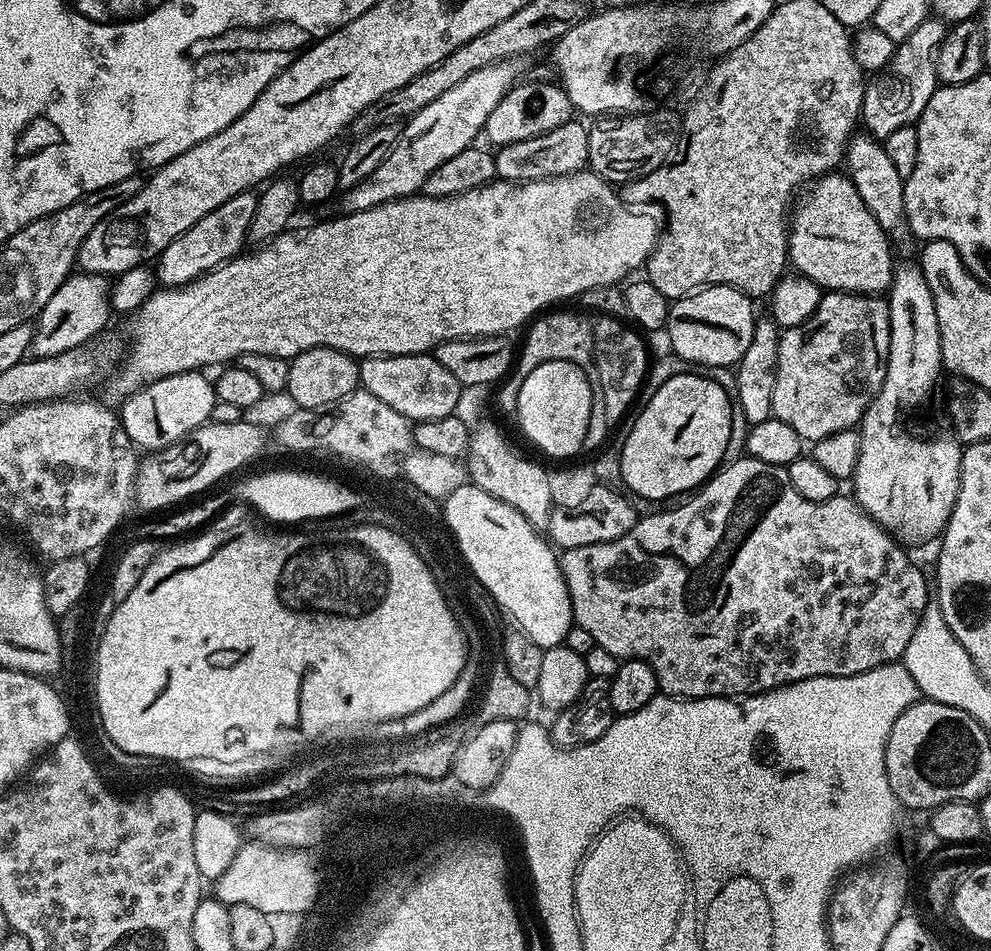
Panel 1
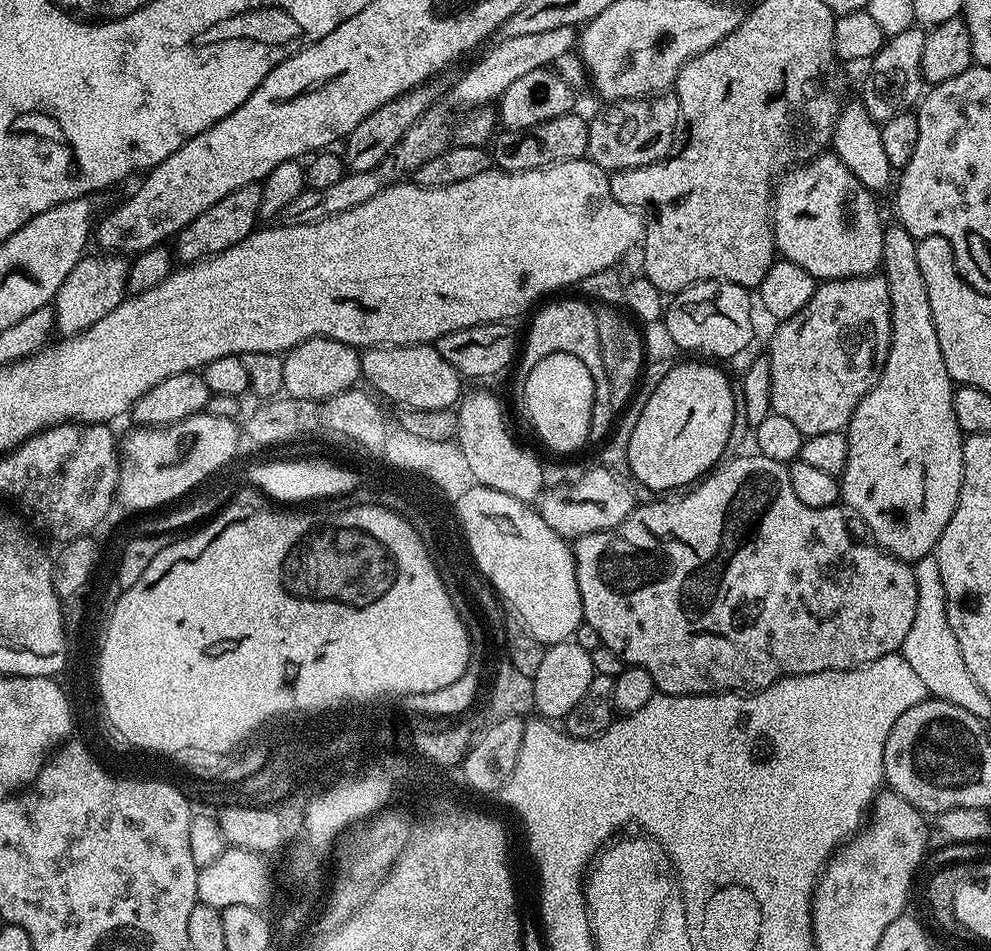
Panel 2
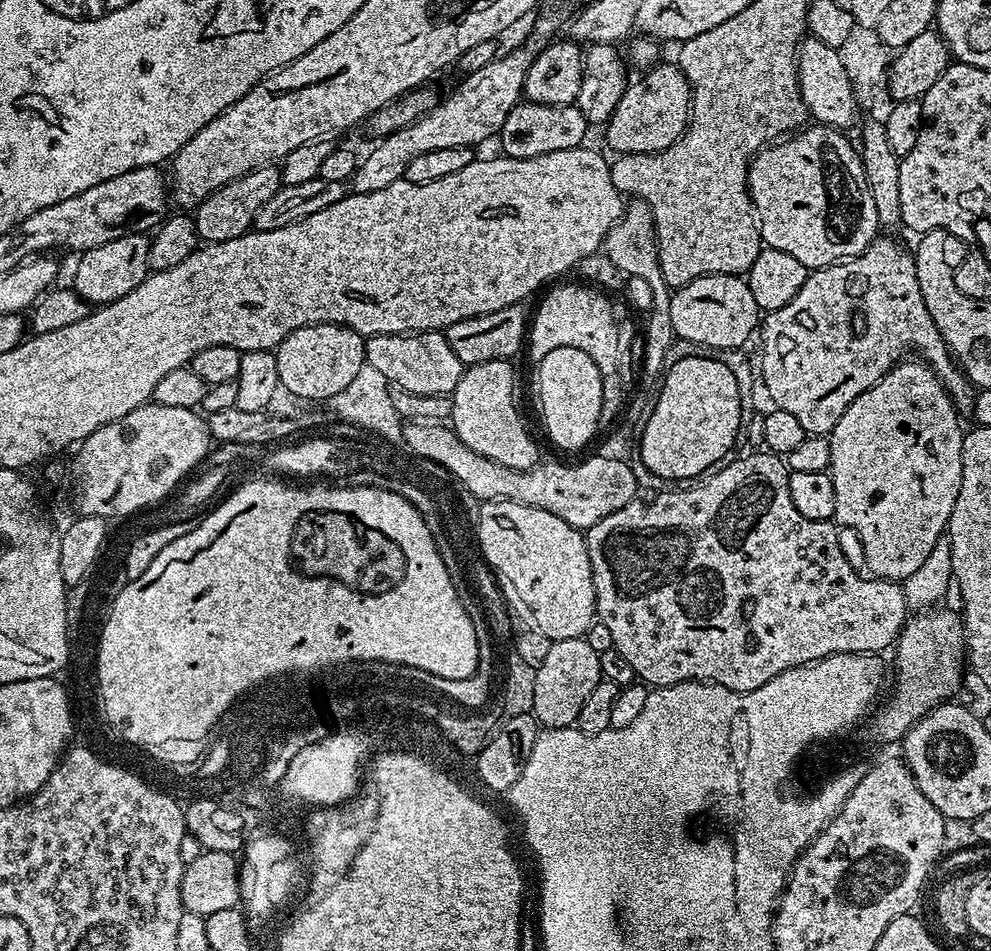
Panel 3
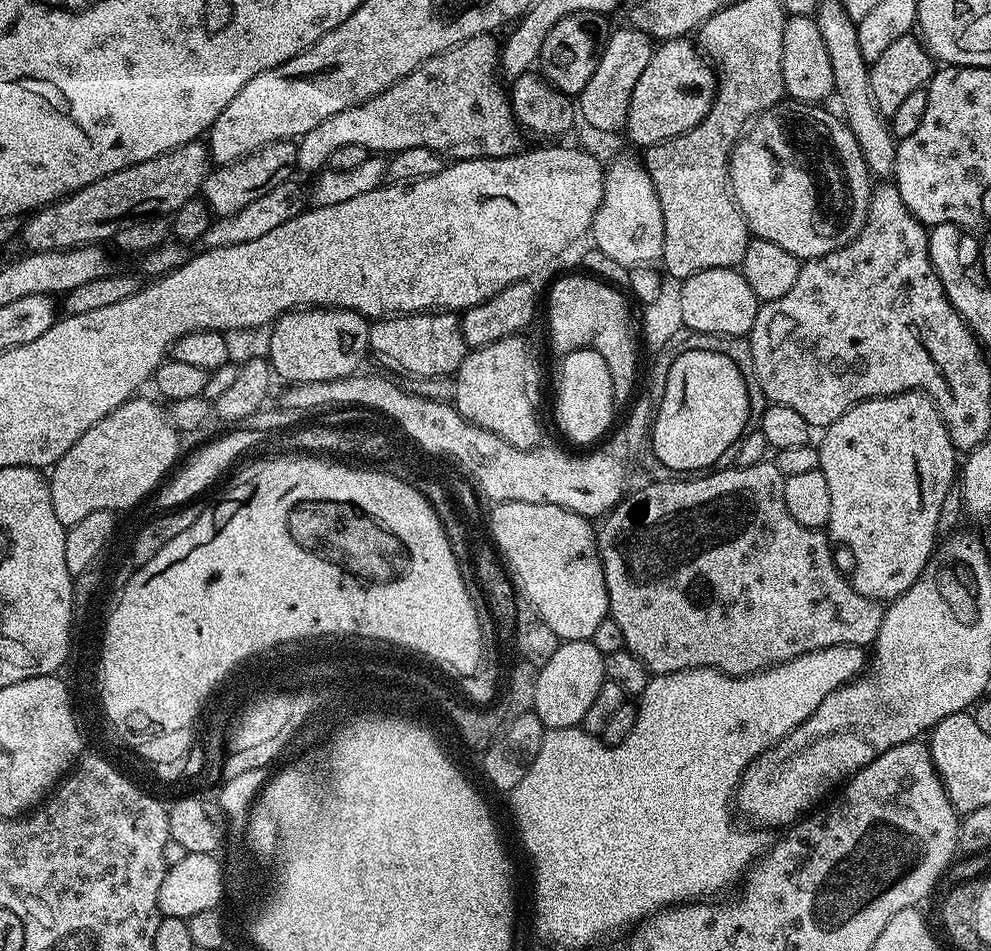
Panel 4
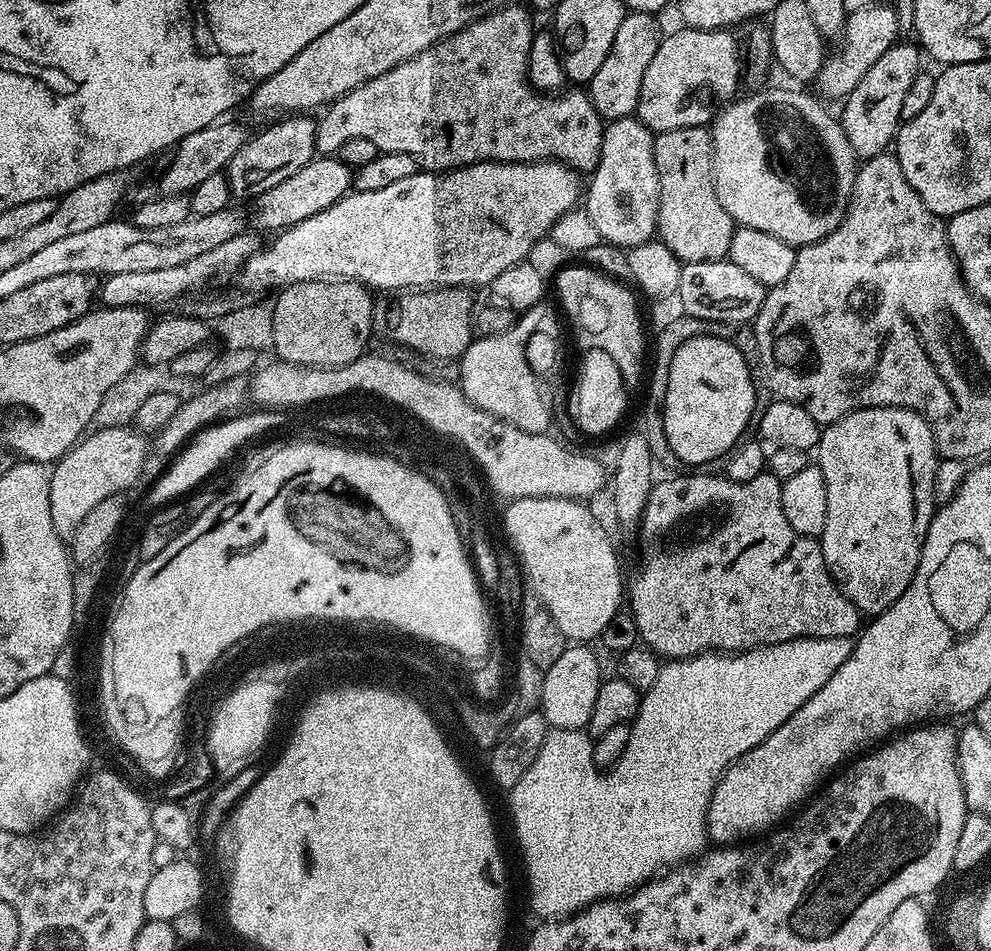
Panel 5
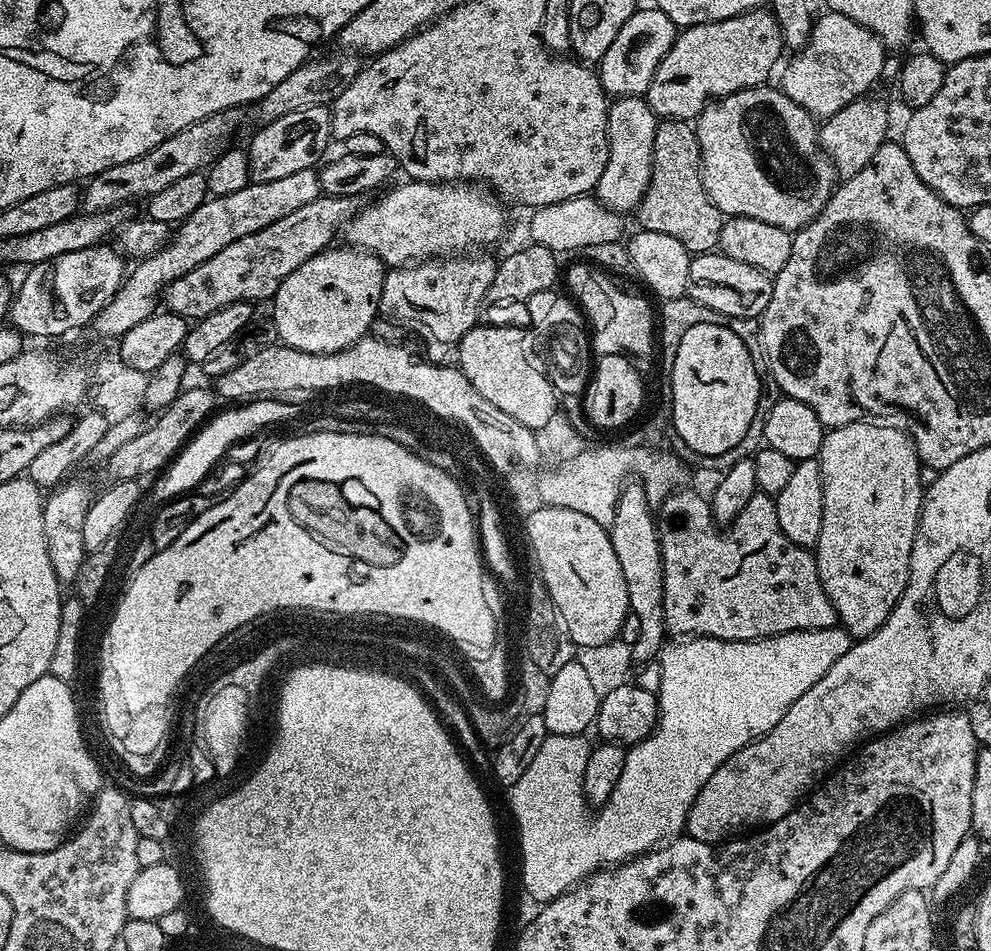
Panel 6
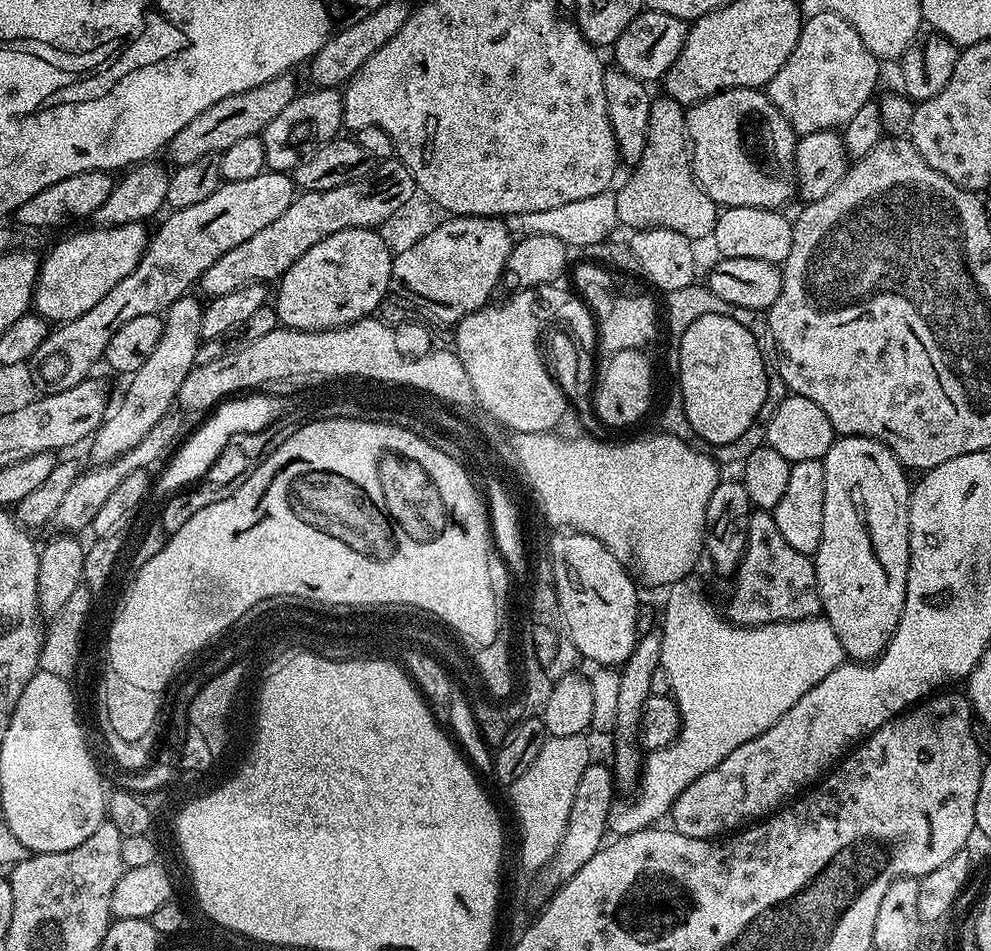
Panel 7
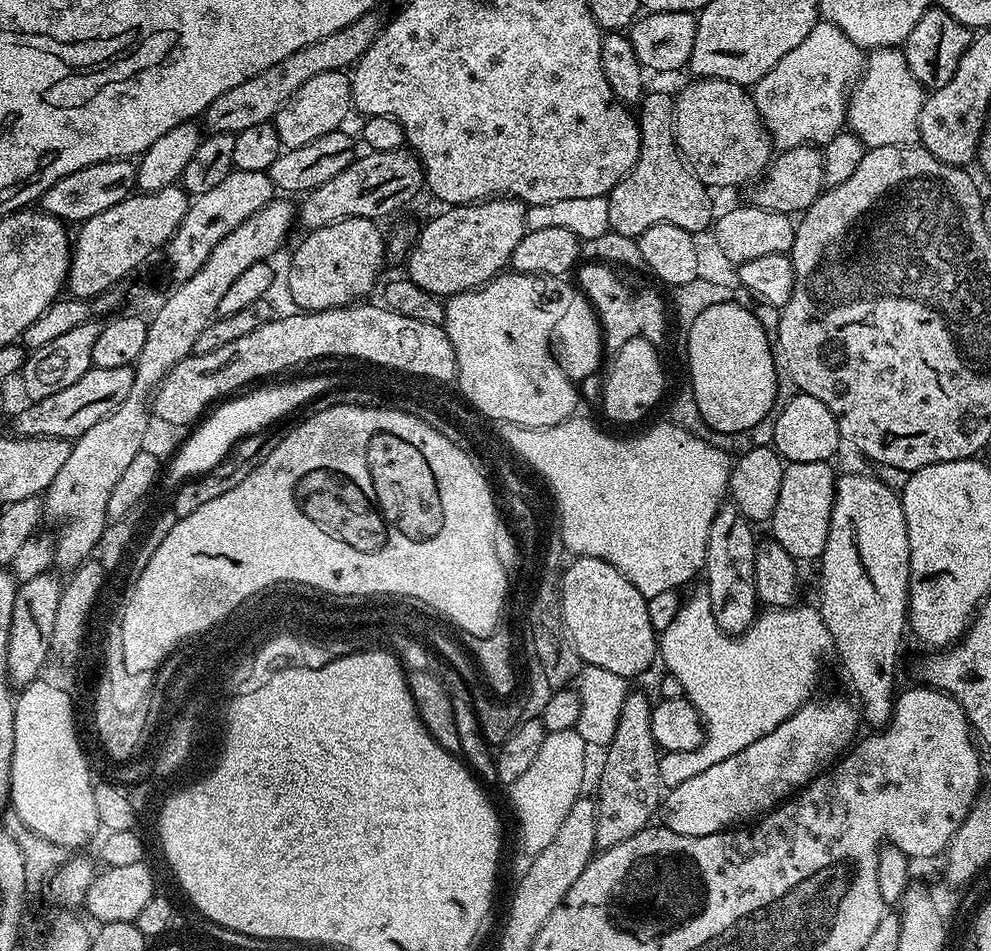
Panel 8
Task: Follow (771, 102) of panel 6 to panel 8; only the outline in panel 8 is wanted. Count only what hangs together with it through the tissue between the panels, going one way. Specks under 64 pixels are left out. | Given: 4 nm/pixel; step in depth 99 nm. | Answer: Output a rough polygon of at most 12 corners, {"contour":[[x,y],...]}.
{"contour":[[693,79],[676,144],[709,189],[751,185],[774,160],[751,91]]}

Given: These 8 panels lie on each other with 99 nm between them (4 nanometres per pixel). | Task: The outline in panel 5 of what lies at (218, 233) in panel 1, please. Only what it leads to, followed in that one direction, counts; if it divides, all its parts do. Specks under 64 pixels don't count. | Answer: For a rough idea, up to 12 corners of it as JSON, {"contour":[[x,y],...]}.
{"contour":[[288,114],[230,158],[237,201],[255,201],[317,155],[316,120]]}

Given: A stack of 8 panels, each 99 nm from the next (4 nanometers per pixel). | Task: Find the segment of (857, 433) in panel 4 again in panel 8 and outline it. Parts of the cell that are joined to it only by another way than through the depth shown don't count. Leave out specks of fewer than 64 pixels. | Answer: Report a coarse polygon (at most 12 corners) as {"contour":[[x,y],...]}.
{"contour":[[836,481],[818,607],[865,725],[892,719],[910,546],[897,489]]}

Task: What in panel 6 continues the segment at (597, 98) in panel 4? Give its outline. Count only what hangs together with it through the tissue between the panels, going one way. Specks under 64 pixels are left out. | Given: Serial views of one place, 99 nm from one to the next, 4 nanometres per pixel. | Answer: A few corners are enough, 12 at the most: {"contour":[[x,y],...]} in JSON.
{"contour":[[637,7],[598,61],[609,97],[647,93],[678,29]]}

